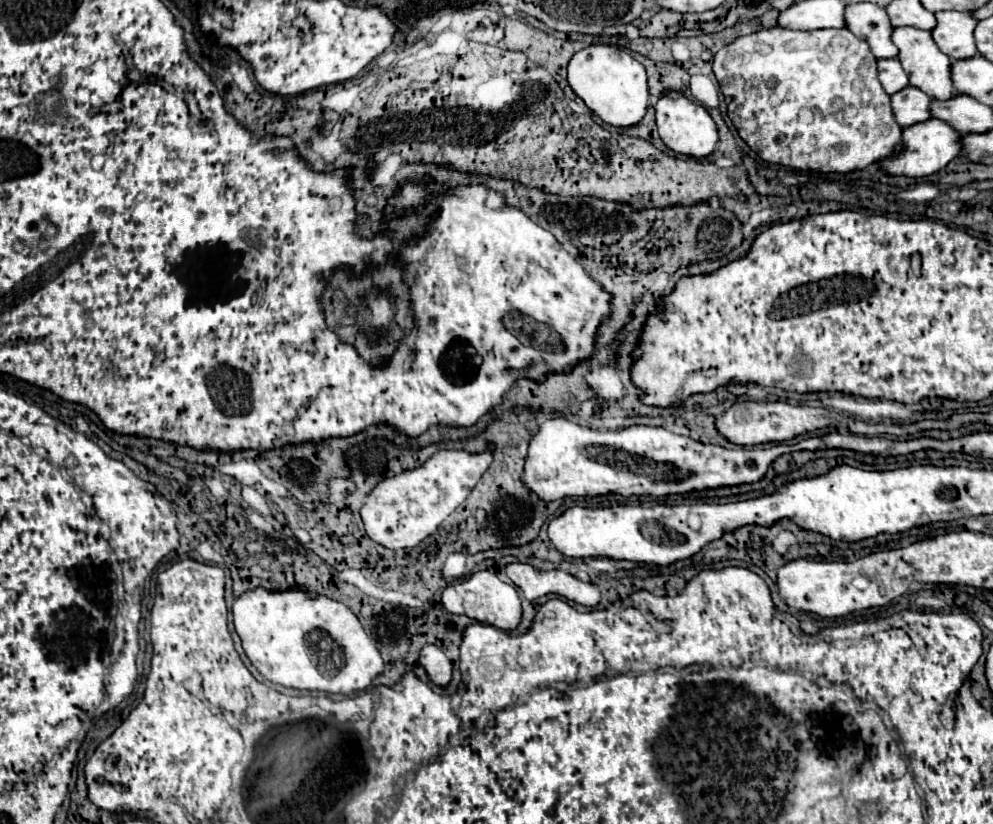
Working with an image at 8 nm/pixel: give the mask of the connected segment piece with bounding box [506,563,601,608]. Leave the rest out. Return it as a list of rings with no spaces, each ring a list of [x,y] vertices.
[[[512,563],[506,567],[508,577],[522,589],[528,600],[530,595],[560,595],[584,607],[594,608],[600,602],[600,589],[594,583],[582,583],[564,571],[538,571],[526,563]]]

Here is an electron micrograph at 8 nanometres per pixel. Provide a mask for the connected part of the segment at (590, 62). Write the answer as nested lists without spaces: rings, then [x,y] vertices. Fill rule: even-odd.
[[[592,45],[578,51],[568,65],[568,83],[572,91],[608,125],[638,125],[648,109],[648,77],[642,63],[630,53],[612,45]]]

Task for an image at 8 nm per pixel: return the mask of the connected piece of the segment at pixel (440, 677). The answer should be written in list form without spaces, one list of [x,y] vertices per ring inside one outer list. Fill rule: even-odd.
[[[426,645],[422,649],[422,653],[420,653],[420,665],[426,669],[428,677],[438,687],[446,687],[450,683],[450,679],[452,679],[452,663],[444,655],[444,651],[438,649],[436,645]]]

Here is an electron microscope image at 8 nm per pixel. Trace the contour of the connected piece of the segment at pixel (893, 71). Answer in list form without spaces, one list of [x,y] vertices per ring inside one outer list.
[[[878,59],[878,79],[888,95],[898,93],[908,85],[908,75],[898,59]]]

